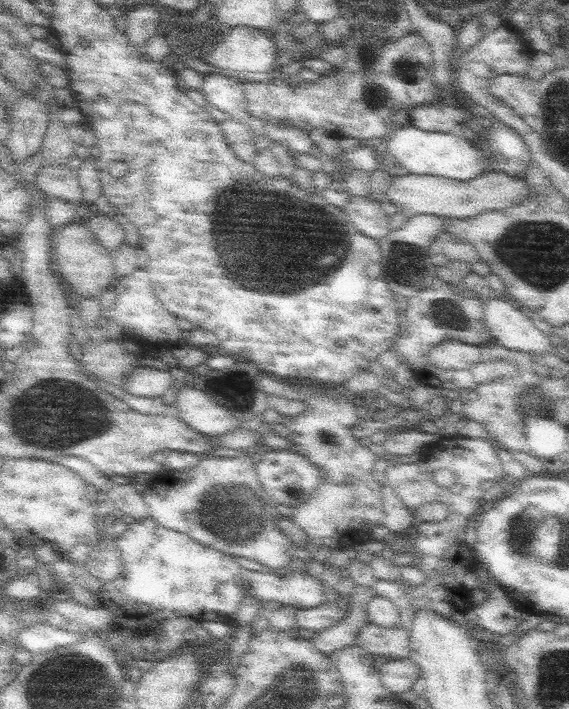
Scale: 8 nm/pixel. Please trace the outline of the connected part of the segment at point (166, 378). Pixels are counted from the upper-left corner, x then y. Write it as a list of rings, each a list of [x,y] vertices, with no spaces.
[[[140,366],[127,376],[124,390],[134,396],[156,398],[169,390],[174,379],[169,371]]]

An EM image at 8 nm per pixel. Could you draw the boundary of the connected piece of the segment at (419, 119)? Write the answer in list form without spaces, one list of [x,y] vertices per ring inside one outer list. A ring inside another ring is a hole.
[[[434,102],[418,106],[412,110],[412,114],[410,114],[410,124],[414,124],[414,126],[424,129],[426,132],[452,132],[457,131],[459,124],[466,121],[466,116],[468,116],[468,114],[466,114],[465,108],[455,107],[454,104],[447,105],[446,102],[443,105]]]

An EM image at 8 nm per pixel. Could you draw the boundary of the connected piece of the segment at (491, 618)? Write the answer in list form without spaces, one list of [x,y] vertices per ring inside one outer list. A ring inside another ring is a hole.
[[[485,586],[490,591],[486,602],[475,608],[478,619],[475,621],[478,631],[489,634],[496,632],[500,636],[510,634],[518,628],[520,610],[506,595],[502,586]]]

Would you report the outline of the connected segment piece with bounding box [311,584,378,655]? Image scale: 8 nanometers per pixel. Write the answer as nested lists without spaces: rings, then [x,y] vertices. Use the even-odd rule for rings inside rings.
[[[347,584],[346,588],[351,600],[348,616],[338,624],[316,633],[311,639],[315,647],[327,655],[357,644],[359,630],[369,622],[368,603],[370,599],[378,595],[375,588],[354,584]]]

